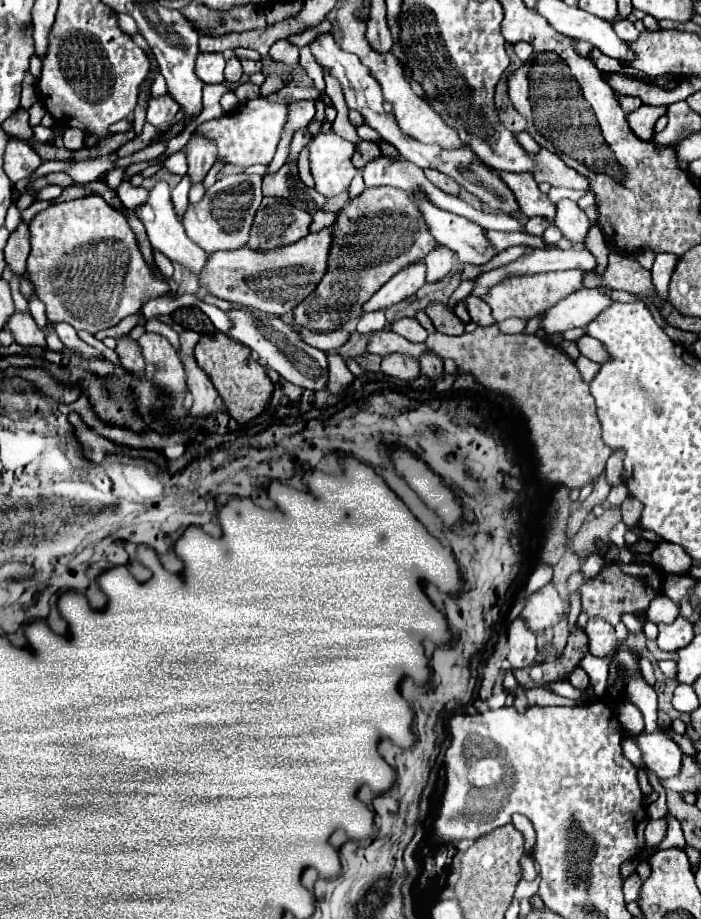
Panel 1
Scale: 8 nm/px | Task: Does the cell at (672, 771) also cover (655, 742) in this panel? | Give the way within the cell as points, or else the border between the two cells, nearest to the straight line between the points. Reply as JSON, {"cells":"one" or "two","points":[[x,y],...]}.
{"cells":"one","points":[[664,758]]}

